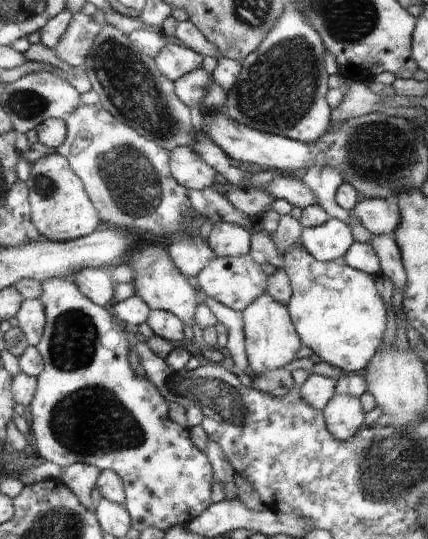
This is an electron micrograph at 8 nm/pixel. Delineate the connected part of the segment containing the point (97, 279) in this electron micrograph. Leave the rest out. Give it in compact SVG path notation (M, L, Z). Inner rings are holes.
M83 268L68 279L74 281L96 305L107 307L114 303L116 283L111 280L107 269Z

